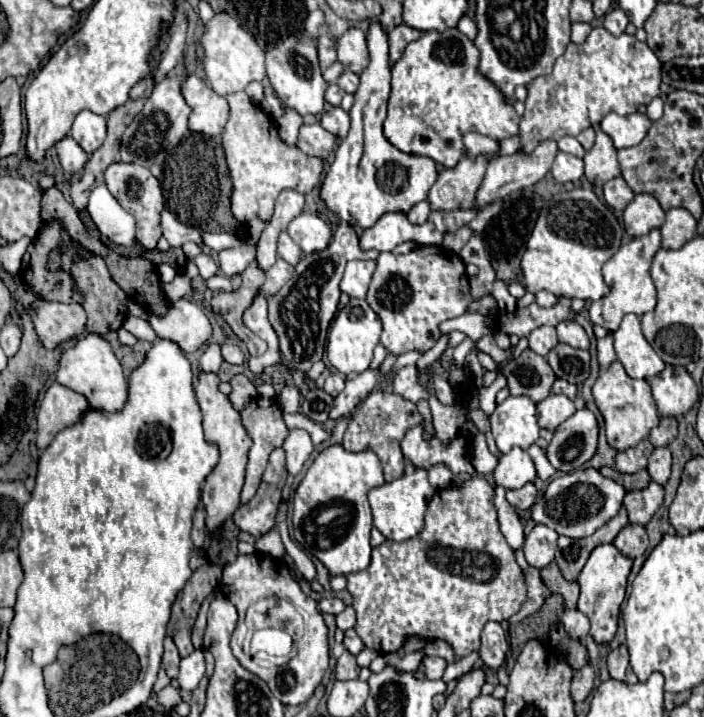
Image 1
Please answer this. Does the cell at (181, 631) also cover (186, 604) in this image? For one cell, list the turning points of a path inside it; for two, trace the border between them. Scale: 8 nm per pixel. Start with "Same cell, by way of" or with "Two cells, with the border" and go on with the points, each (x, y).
Same cell, by way of (184, 618)

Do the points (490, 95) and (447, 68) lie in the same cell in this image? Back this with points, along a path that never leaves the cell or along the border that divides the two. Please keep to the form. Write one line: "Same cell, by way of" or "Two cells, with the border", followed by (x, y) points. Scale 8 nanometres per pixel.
Same cell, by way of (490, 93), (472, 90)

